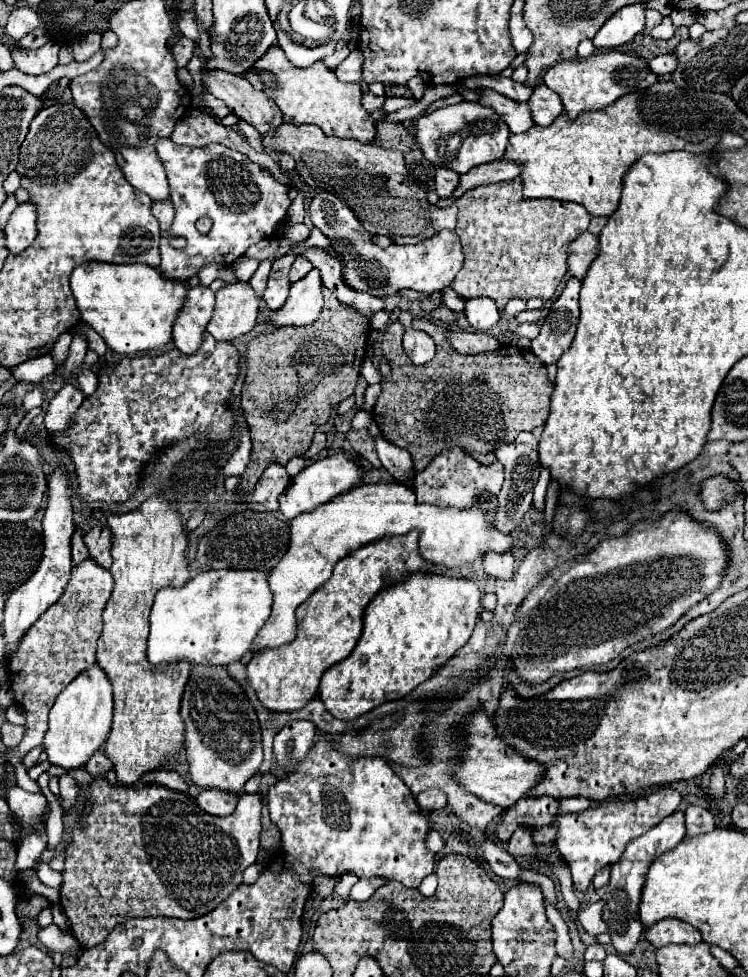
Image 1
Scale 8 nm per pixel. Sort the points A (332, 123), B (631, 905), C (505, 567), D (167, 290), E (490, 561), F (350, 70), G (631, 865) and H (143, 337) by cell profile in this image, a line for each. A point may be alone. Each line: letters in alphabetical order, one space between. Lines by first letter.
A
B G
C E
D H
F

